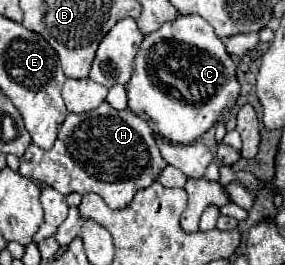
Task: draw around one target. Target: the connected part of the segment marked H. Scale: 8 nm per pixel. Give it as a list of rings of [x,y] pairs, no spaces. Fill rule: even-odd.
[[[103,102],[99,108],[95,108],[91,112],[67,114],[67,118],[63,120],[63,124],[59,128],[55,146],[51,150],[41,150],[39,146],[31,144],[27,148],[27,152],[21,156],[19,174],[39,182],[41,186],[51,186],[65,196],[71,192],[79,192],[79,194],[95,192],[105,200],[105,204],[109,208],[121,210],[121,208],[129,208],[137,190],[149,188],[149,184],[153,184],[153,180],[159,178],[159,174],[163,172],[165,166],[167,166],[167,162],[159,154],[159,148],[153,140],[151,126],[131,110],[115,110],[107,102]]]

